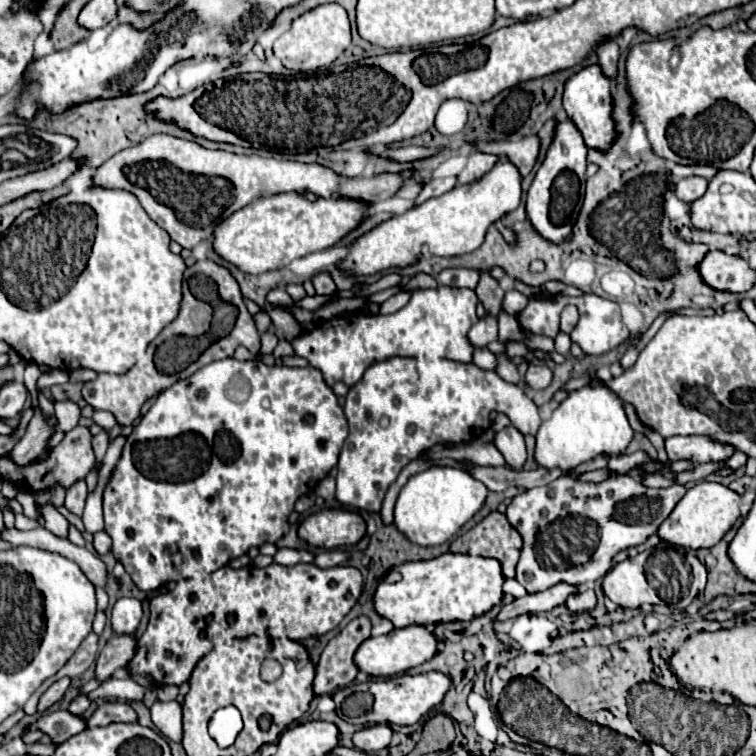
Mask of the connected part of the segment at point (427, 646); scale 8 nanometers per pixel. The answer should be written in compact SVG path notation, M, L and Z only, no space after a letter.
M414 624L402 630L392 630L390 634L384 636L376 636L370 638L366 642L362 642L362 648L358 648L354 660L358 664L358 668L362 672L368 672L370 676L394 676L400 672L406 672L414 666L424 664L426 660L434 658L434 654L438 652L438 638L434 632L430 632L426 626Z

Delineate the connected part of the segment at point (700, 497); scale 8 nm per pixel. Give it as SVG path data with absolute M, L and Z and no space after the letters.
M700 482L700 484L692 486L684 494L684 498L676 504L674 512L662 522L658 536L660 536L660 540L674 544L674 546L682 546L682 548L692 548L692 550L712 548L738 522L740 502L742 502L740 494L736 494L728 486L718 484L718 482Z

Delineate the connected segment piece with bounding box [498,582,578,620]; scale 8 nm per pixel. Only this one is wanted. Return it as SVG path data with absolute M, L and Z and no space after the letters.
M558 582L556 586L548 588L546 592L536 592L536 594L526 594L524 598L516 598L512 604L504 606L500 612L500 620L506 618L514 618L520 614L540 614L546 610L552 610L560 604L566 602L566 598L570 594L576 594L578 586L574 584L566 584L566 582Z

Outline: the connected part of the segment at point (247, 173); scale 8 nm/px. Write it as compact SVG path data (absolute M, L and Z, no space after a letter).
M150 136L142 144L134 148L126 148L106 160L102 166L96 168L96 174L92 176L92 184L106 190L126 190L134 194L146 214L164 228L174 242L178 242L182 248L192 250L196 244L208 240L216 226L230 218L236 210L244 208L252 198L264 194L278 194L278 192L312 192L316 196L332 196L338 190L338 184L342 178L330 168L320 164L300 164L290 160L276 160L276 158L262 158L262 156L238 156L224 150L206 150L198 146L196 142L172 138L172 136Z

